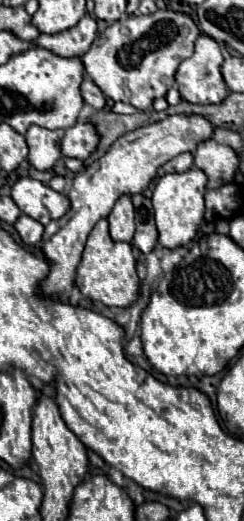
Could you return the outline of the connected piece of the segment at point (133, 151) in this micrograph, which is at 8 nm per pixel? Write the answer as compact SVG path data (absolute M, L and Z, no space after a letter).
M168 116L156 124L142 126L134 132L118 138L112 148L92 162L82 174L74 178L74 186L68 192L70 212L60 220L52 220L44 228L42 250L52 264L50 274L42 282L46 294L56 294L62 302L68 300L74 286L76 268L82 260L86 238L100 218L106 218L122 194L140 194L154 180L158 168L180 152L194 152L198 142L210 138L214 126L202 116Z

